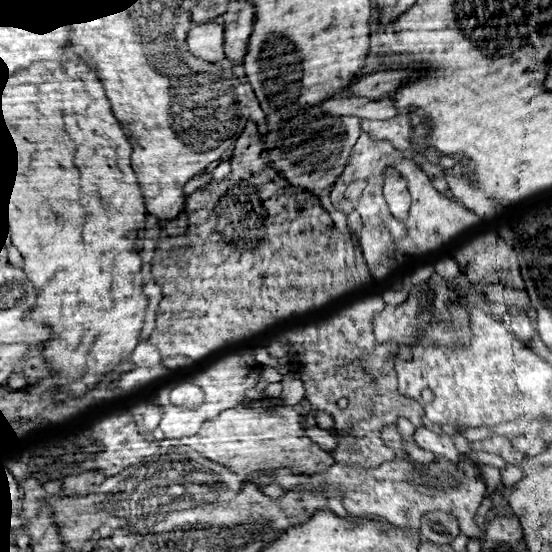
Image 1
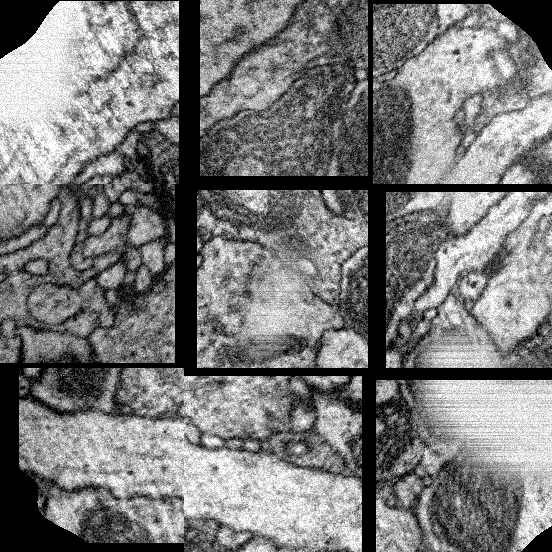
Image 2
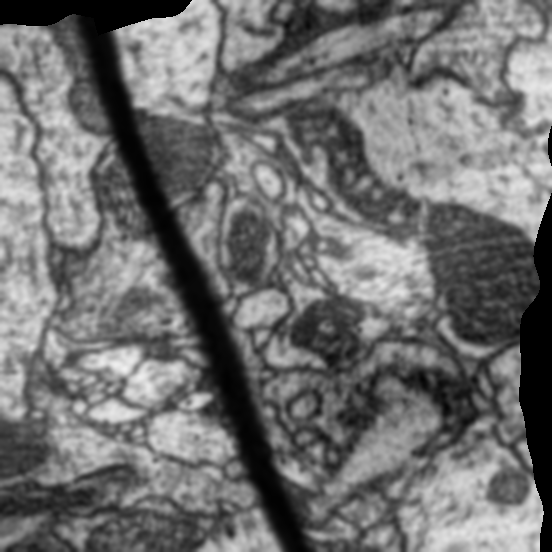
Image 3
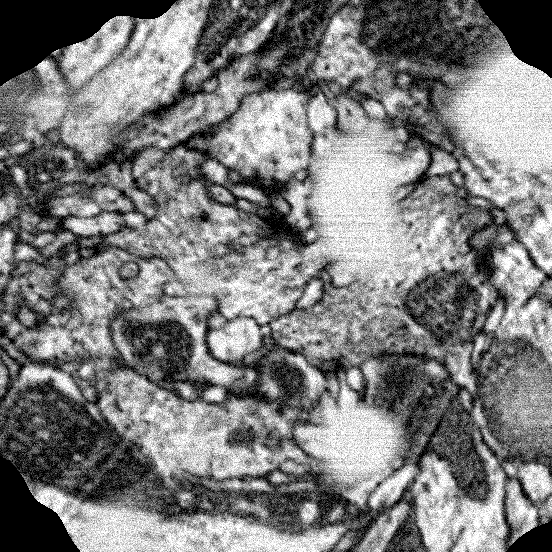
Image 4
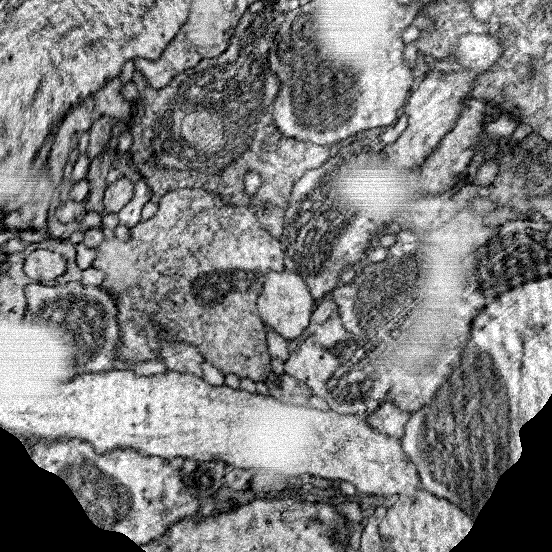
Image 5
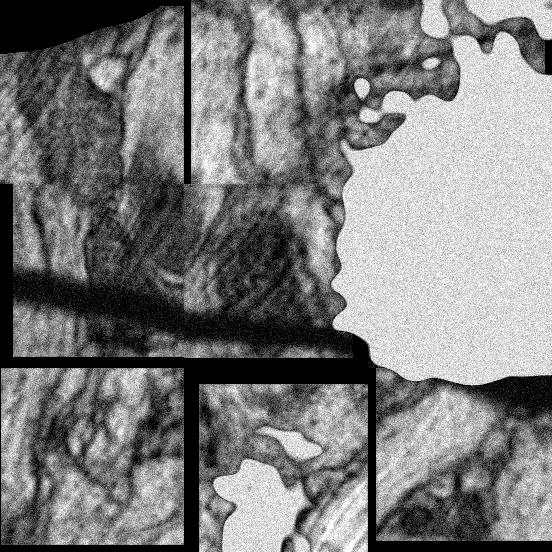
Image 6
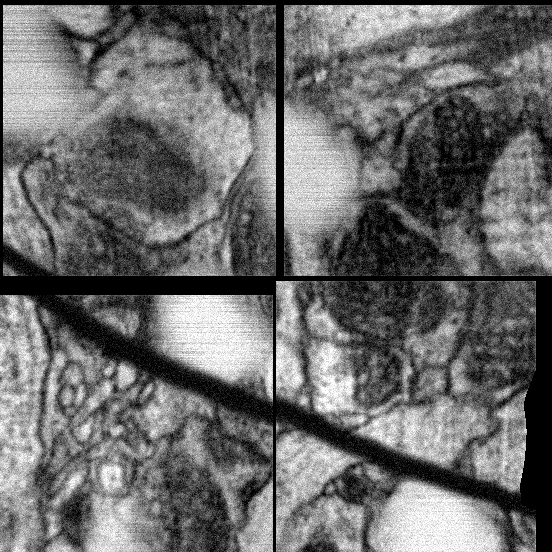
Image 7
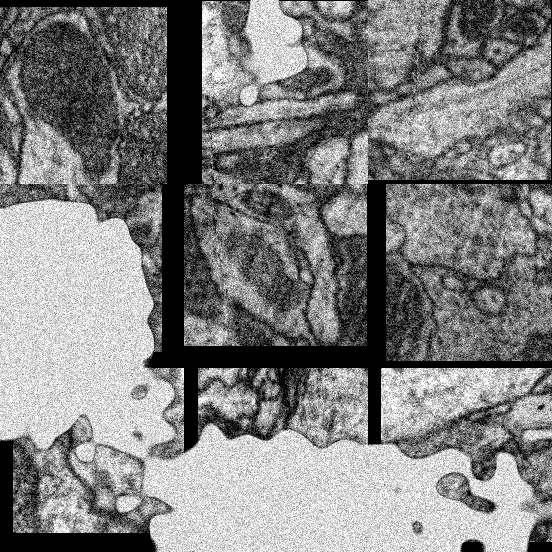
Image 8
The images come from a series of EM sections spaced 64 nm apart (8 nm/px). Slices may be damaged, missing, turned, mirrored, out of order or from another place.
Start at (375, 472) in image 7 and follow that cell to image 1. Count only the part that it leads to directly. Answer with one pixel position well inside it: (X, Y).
(418, 455)

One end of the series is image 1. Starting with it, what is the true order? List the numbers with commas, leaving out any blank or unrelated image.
1, 4, 3, 8, 6, 2, 5, 7

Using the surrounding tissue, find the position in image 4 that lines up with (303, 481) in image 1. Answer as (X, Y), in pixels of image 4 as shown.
(196, 111)

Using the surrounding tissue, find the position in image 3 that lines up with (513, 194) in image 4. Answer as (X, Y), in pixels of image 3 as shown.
(20, 261)

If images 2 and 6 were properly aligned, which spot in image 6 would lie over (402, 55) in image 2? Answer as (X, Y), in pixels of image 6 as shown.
(111, 153)

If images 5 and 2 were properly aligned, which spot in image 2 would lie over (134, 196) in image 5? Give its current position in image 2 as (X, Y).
(159, 231)

